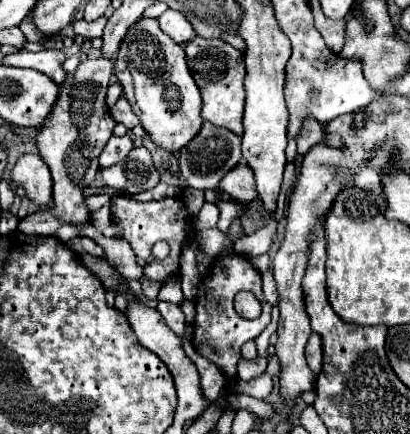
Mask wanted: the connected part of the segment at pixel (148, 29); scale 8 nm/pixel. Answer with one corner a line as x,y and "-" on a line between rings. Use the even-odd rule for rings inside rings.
139,17
131,25
115,59
115,75
147,135
151,135
159,147
179,151
199,133
203,125
201,93
187,67
185,49
161,31
157,19

